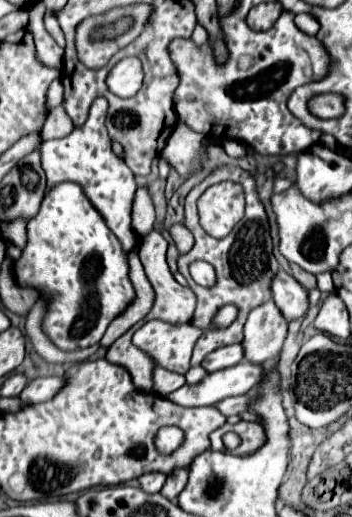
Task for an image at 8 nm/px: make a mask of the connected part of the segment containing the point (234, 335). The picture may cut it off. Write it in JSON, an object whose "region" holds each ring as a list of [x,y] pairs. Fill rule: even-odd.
{"region":[[[223,165],[219,169],[215,169],[203,183],[199,183],[185,199],[185,227],[193,233],[195,243],[191,247],[191,251],[179,255],[179,271],[183,273],[183,277],[187,279],[191,291],[197,295],[197,307],[191,319],[193,327],[201,327],[203,335],[197,339],[195,347],[193,347],[193,355],[191,355],[191,365],[199,365],[203,361],[203,357],[219,347],[231,345],[231,343],[239,343],[241,341],[241,333],[243,333],[243,321],[247,319],[247,313],[259,305],[263,305],[265,301],[271,299],[271,277],[275,277],[275,273],[279,271],[279,263],[273,257],[273,245],[271,245],[271,237],[269,237],[269,221],[265,215],[265,209],[257,197],[257,189],[255,189],[255,179],[239,169],[239,167],[229,167]],[[221,181],[233,181],[239,183],[245,191],[245,203],[247,203],[247,211],[245,217],[235,225],[235,229],[231,231],[231,235],[223,237],[223,239],[213,239],[211,235],[207,235],[201,225],[199,225],[199,214],[197,209],[197,201],[199,195],[203,193],[203,187],[211,187],[211,183],[221,183]],[[191,261],[207,261],[213,265],[217,281],[213,287],[201,287],[197,283],[193,283],[191,275],[189,275],[189,263]],[[225,303],[233,303],[239,309],[237,319],[227,327],[227,329],[209,329],[209,323],[213,319],[213,315],[217,313],[217,309]]]}

